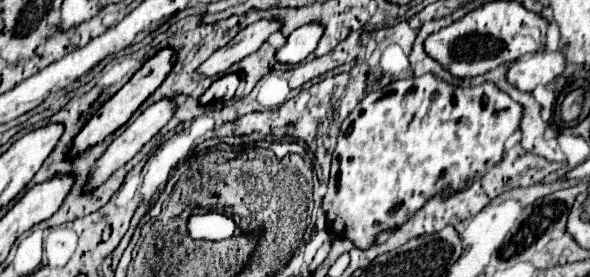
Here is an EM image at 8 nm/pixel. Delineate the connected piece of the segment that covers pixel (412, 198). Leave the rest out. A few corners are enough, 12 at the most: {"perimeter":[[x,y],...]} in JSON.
{"perimeter":[[435,74],[341,124],[321,208],[371,248],[505,156],[523,108]]}

